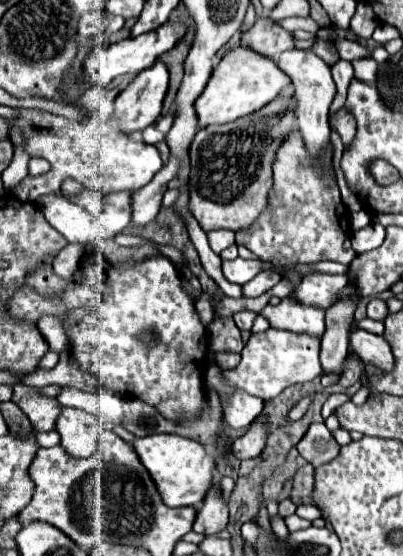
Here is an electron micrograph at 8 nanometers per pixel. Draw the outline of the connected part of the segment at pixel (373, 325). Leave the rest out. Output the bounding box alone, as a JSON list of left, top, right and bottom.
[352,317,384,335]

